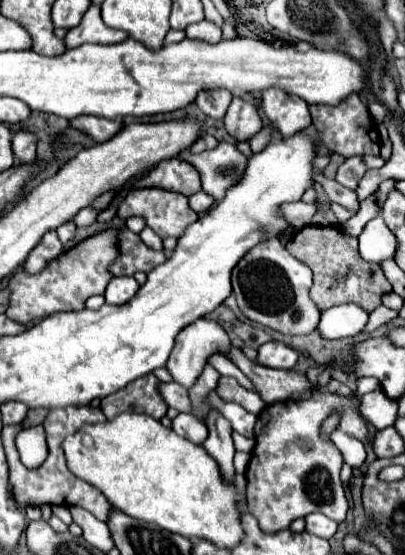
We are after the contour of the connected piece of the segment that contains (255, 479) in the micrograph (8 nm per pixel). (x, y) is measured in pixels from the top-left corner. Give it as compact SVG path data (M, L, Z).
M314 391L308 401L274 403L258 415L256 447L246 471L246 493L248 511L258 519L266 533L288 529L294 519L316 511L336 523L344 521L348 511L344 485L340 481L340 467L344 459L332 441L320 439L320 425L334 409L342 409L342 429L366 441L368 423L360 415L358 405L360 401L354 395L340 397L334 393Z

